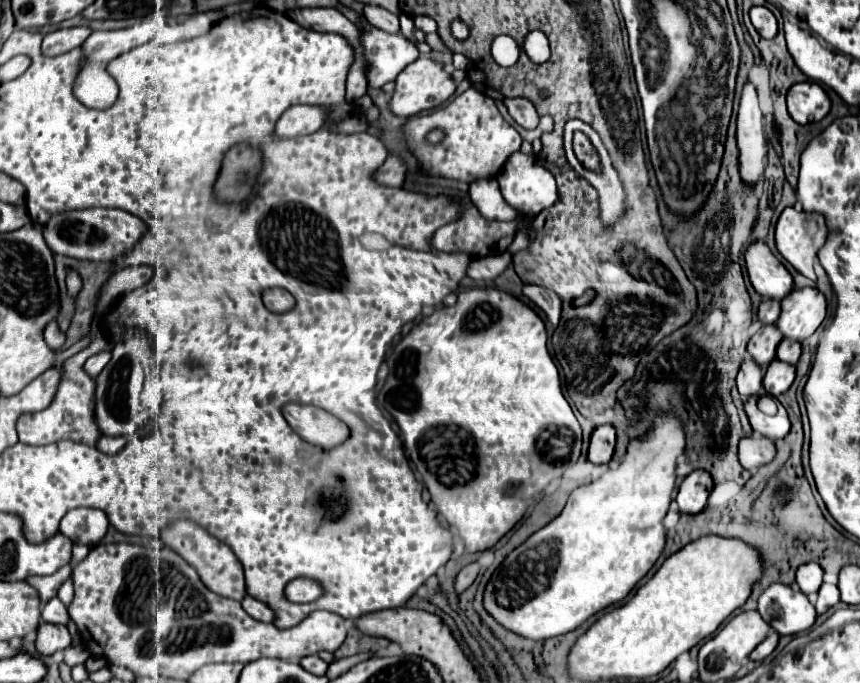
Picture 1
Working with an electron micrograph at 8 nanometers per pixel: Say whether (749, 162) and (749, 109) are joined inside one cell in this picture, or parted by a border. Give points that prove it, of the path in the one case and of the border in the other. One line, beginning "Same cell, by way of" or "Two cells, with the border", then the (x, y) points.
Same cell, by way of (752, 136)

